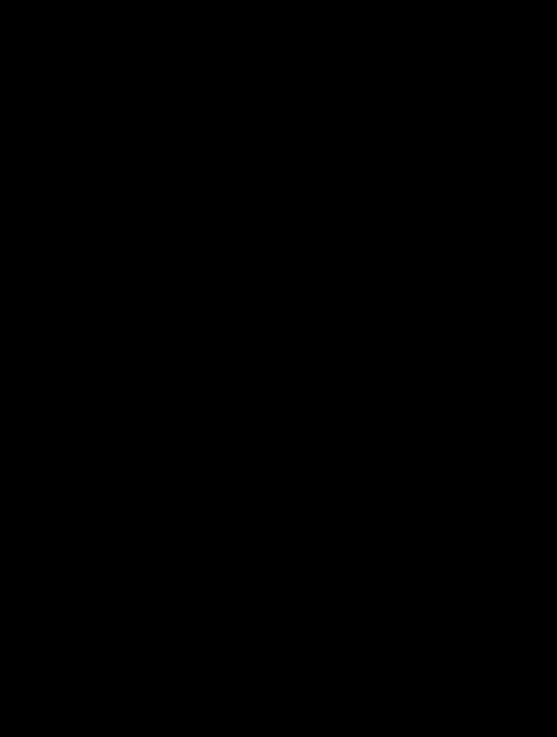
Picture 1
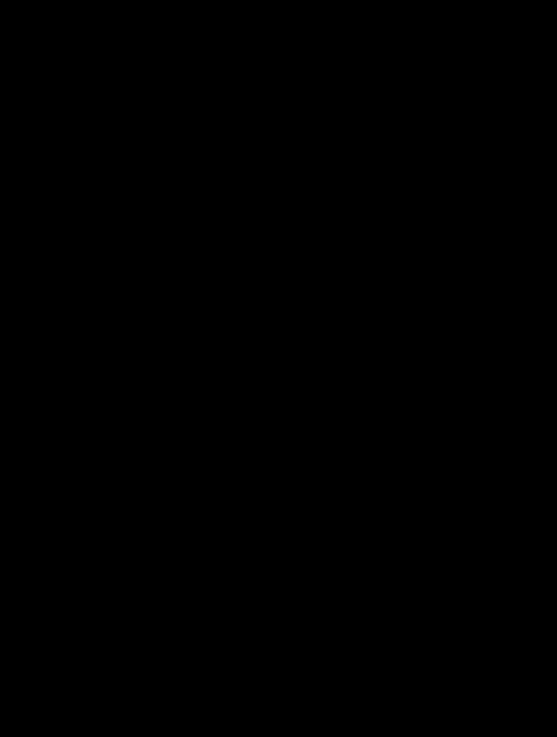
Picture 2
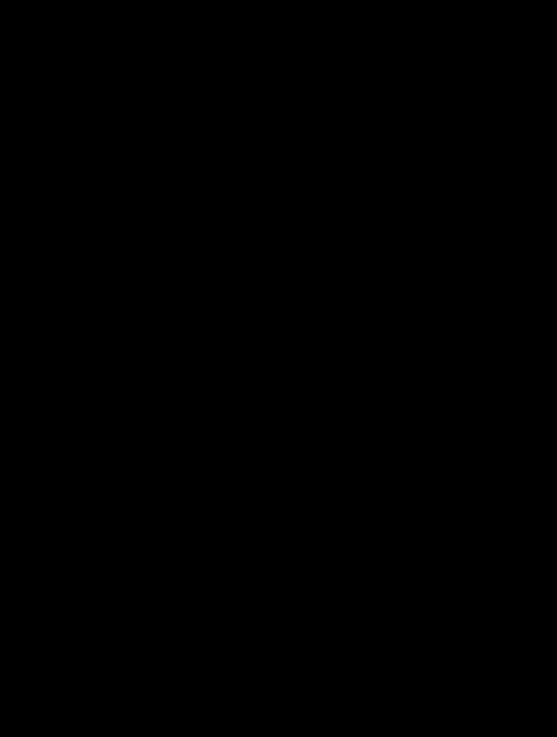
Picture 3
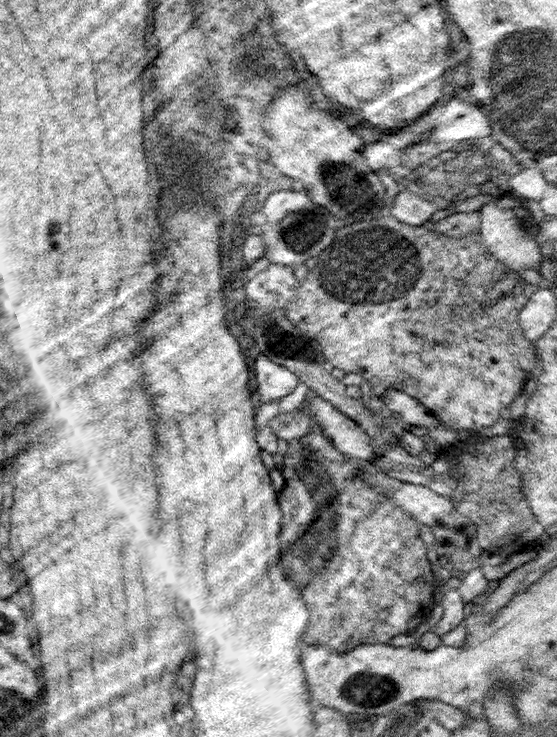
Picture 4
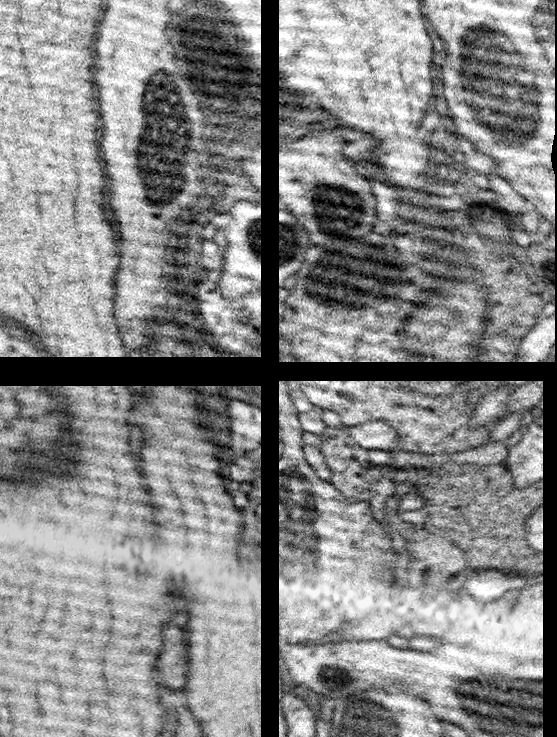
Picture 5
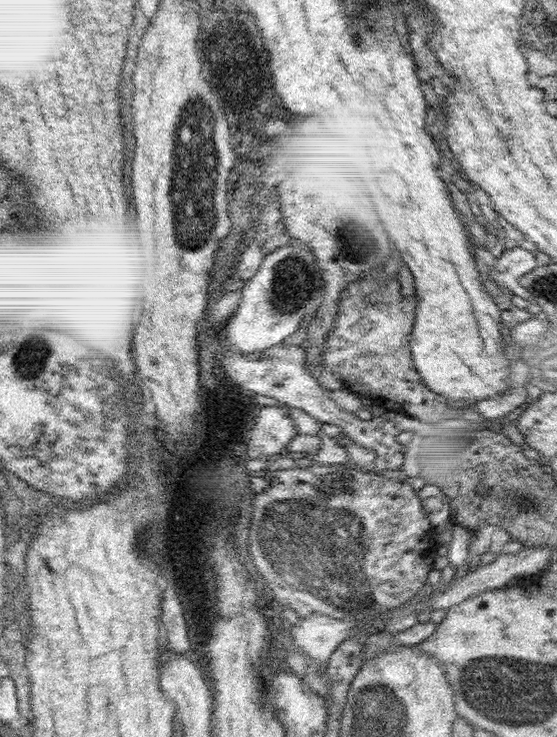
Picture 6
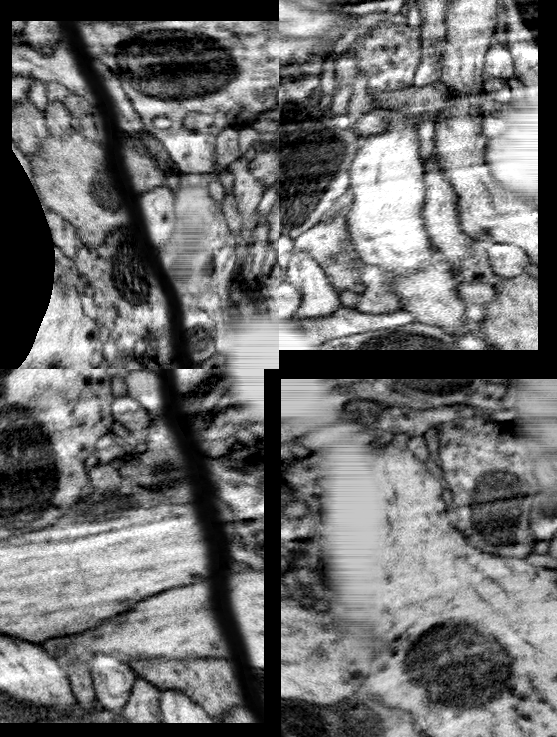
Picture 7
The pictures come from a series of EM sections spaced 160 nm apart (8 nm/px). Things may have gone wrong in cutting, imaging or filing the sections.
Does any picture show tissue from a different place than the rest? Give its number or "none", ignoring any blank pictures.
7

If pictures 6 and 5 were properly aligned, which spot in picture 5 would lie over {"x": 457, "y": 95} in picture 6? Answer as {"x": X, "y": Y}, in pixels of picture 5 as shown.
{"x": 461, "y": 69}

